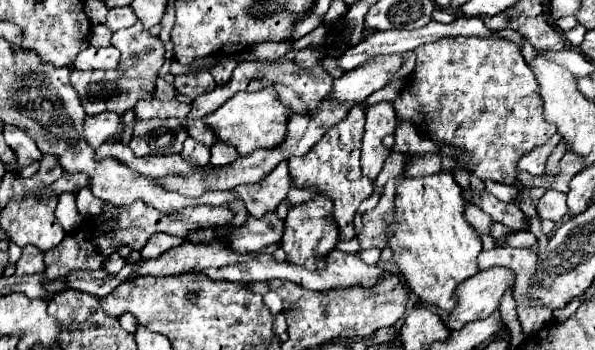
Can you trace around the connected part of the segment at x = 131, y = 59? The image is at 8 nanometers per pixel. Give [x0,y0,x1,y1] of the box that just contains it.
[107,21,165,115]

